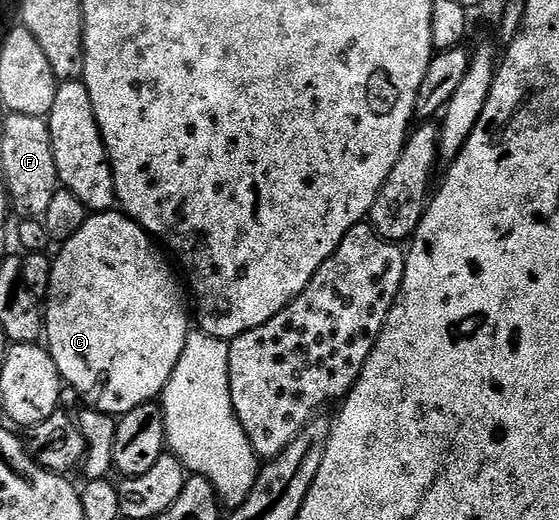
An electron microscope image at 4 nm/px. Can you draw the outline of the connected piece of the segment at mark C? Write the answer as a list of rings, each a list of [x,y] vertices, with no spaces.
[[[123,212],[93,213],[86,220],[86,224],[82,224],[82,228],[78,228],[78,232],[73,238],[67,238],[59,249],[60,255],[55,255],[52,263],[52,279],[48,285],[48,293],[46,295],[48,308],[46,306],[43,311],[43,329],[46,331],[46,348],[52,353],[52,359],[58,368],[61,379],[67,385],[69,382],[80,393],[80,398],[84,401],[83,405],[85,407],[97,410],[103,414],[123,416],[142,404],[159,399],[163,395],[166,384],[182,356],[182,348],[186,348],[186,340],[190,333],[190,325],[188,326],[188,318],[190,322],[190,306],[189,303],[188,306],[184,303],[184,294],[180,291],[180,286],[176,283],[175,276],[172,275],[173,263],[171,261],[168,263],[164,259],[165,251],[157,245],[152,235]]]

